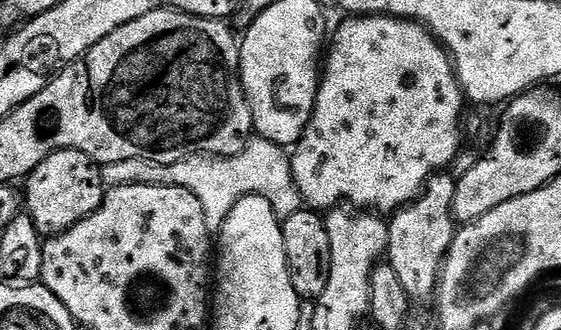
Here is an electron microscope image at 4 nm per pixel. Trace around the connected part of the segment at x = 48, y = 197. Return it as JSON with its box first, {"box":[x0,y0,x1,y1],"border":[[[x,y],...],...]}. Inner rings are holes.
{"box":[22,148,106,238],"border":[[[76,148],[58,150],[50,154],[40,165],[26,177],[28,189],[22,192],[23,199],[26,201],[26,214],[34,222],[36,229],[40,231],[41,237],[47,238],[57,236],[66,230],[70,230],[78,222],[85,220],[94,210],[98,210],[100,203],[104,201],[106,185],[100,176],[100,168],[86,154],[82,154]]]}

